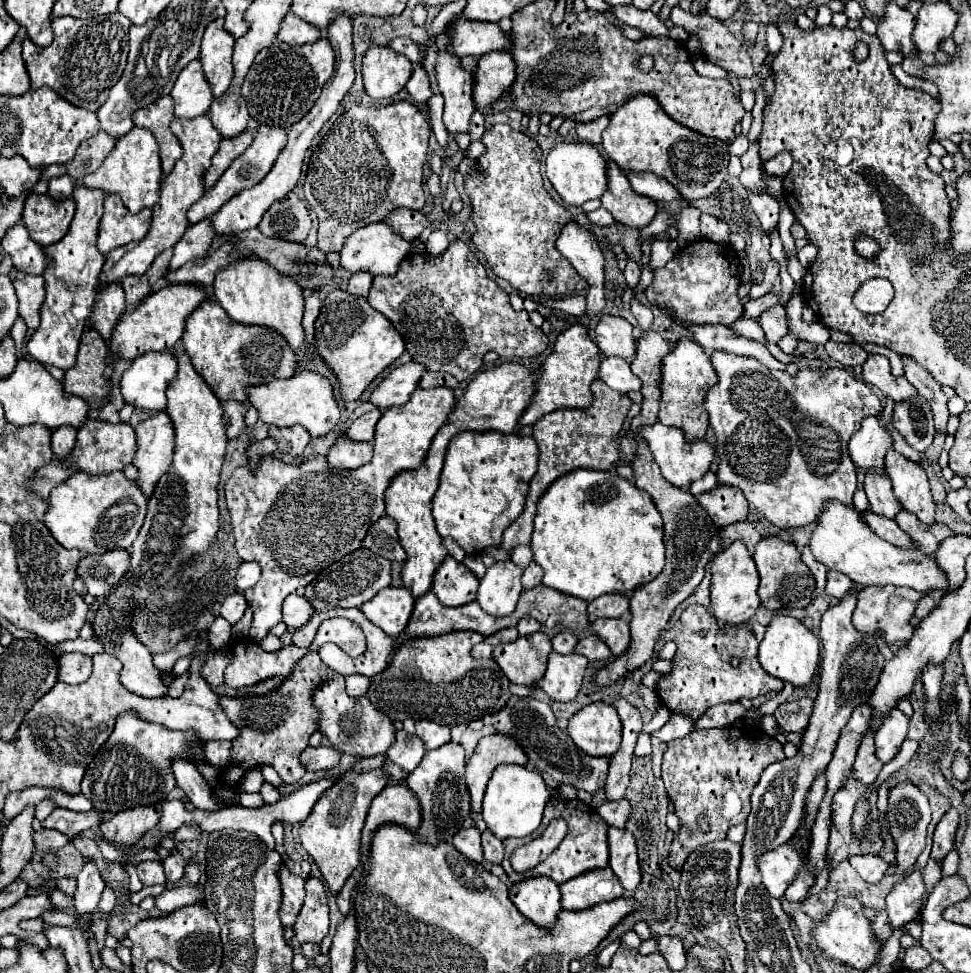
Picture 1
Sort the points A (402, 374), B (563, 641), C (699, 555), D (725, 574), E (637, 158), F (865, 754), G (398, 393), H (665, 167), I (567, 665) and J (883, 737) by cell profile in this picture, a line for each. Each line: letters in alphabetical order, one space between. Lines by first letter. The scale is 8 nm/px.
A G
B
C
D
E H
F
I
J

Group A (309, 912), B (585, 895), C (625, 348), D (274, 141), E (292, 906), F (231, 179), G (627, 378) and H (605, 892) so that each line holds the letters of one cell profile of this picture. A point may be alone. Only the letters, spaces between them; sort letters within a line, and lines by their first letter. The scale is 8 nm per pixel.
A
B H
C
D F
E
G

